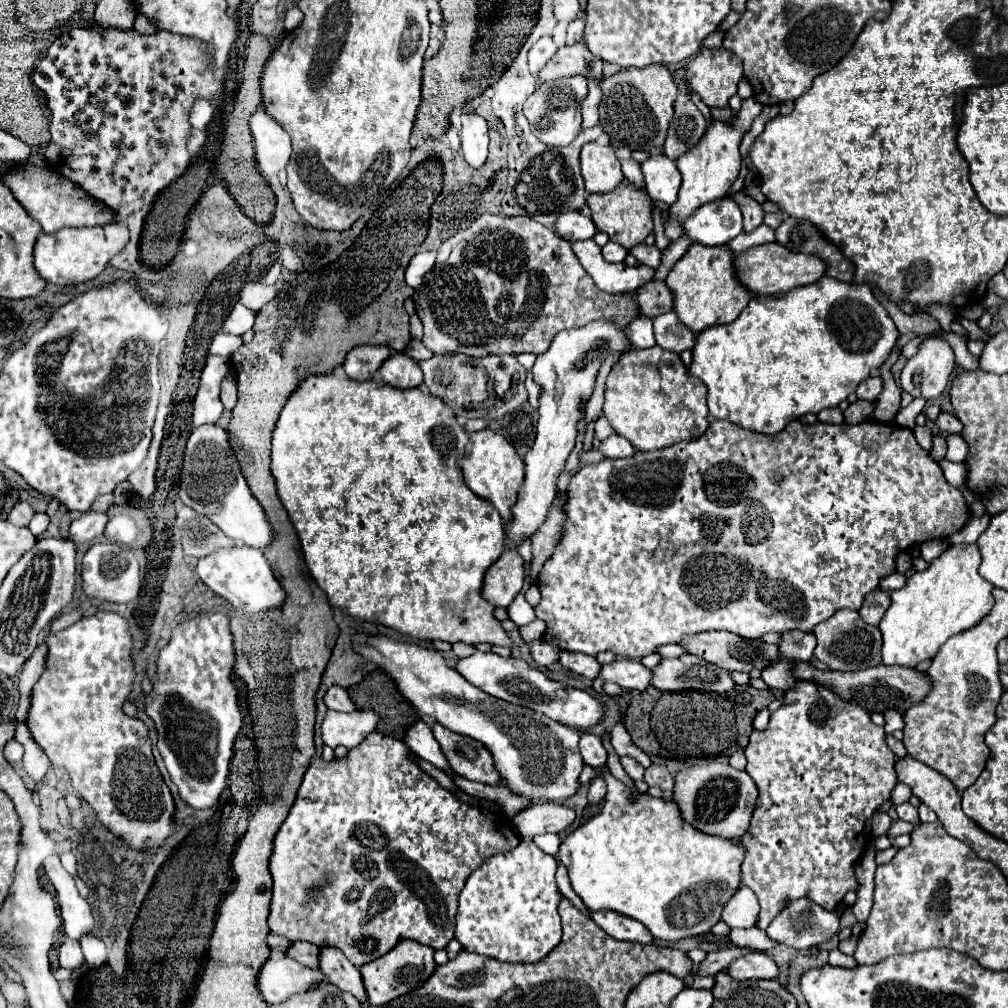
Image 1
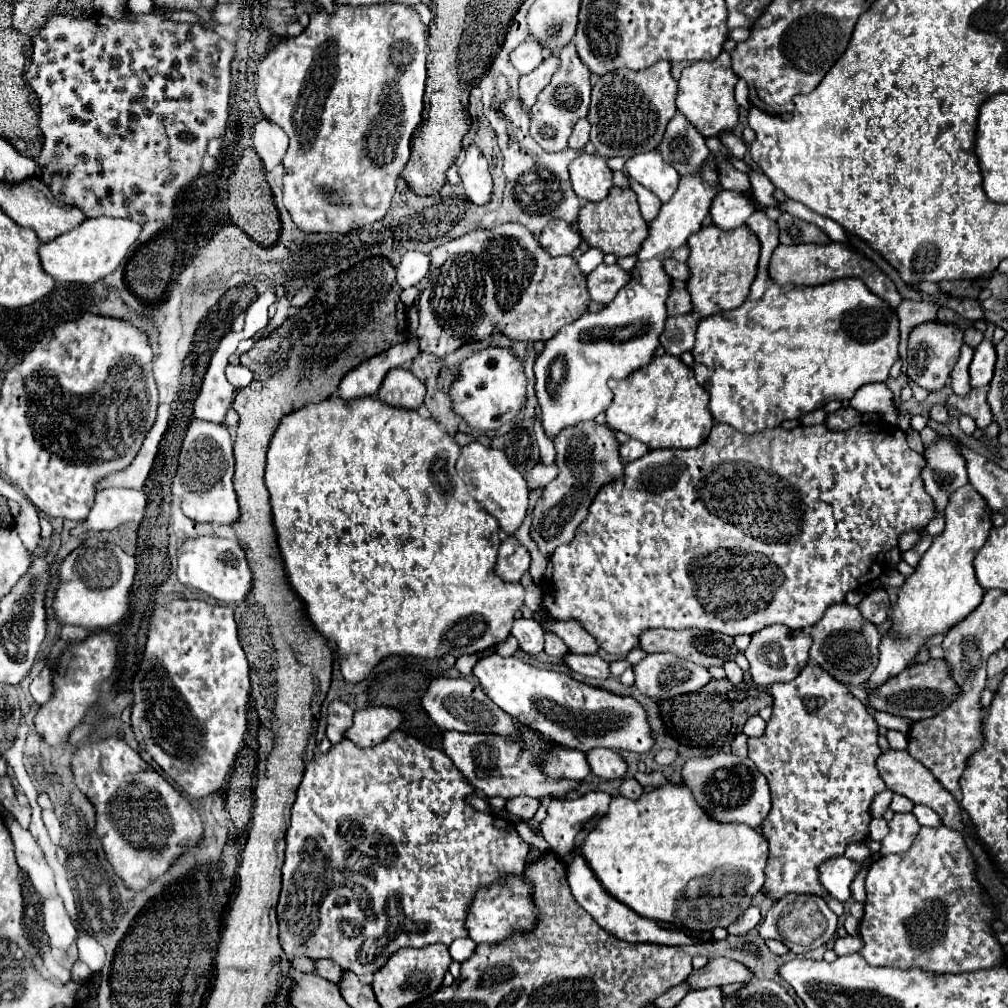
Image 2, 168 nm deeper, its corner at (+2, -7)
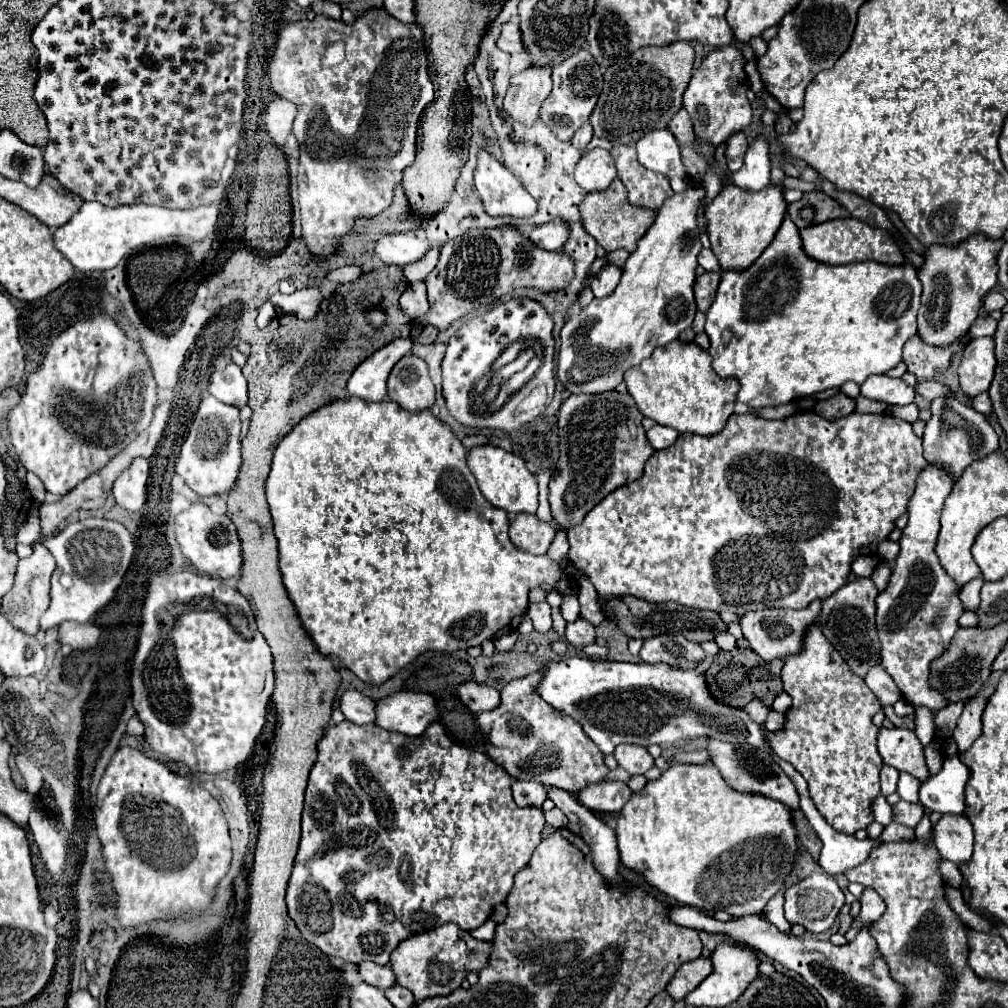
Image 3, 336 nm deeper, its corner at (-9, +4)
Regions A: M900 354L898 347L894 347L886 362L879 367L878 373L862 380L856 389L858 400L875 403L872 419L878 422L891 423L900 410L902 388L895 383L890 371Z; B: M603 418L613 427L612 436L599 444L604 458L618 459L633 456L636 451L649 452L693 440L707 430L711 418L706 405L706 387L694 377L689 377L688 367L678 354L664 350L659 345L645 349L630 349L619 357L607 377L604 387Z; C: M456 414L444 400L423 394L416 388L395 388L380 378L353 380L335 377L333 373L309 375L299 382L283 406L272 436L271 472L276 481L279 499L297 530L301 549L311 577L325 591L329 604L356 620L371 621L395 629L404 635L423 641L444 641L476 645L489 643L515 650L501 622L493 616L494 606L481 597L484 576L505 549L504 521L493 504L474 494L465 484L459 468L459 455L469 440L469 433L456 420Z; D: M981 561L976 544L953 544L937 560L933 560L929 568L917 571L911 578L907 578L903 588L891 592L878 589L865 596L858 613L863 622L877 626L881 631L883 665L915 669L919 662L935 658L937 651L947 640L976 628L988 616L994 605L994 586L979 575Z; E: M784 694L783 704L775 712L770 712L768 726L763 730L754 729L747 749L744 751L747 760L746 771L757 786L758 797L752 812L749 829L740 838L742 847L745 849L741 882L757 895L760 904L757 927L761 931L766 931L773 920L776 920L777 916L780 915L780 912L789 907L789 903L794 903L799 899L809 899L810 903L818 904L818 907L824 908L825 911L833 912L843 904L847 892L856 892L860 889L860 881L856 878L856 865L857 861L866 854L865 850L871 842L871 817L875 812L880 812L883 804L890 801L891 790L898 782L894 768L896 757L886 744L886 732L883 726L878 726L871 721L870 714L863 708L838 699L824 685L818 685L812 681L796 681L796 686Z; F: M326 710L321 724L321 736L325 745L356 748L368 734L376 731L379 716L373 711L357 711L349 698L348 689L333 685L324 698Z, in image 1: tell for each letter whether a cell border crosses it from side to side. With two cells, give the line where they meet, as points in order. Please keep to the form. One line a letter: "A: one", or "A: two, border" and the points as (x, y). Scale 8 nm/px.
A: two, border (877, 373), (880, 375), (883, 387), (875, 403)
B: two, border (613, 433), (624, 437), (636, 450)
C: one
D: two, border (889, 592), (890, 604), (882, 615), (878, 627)
E: one
F: two, border (355, 708), (349, 712), (328, 709)

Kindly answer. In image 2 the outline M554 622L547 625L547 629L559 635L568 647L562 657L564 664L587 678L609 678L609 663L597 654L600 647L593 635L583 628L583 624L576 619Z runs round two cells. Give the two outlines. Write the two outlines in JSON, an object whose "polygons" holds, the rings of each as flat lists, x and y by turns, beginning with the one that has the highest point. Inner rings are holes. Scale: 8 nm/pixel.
{"polygons":[[[569,619,567,621,554,622,551,625,547,625,547,629,563,639,568,651,597,654,600,647,597,645,593,635,588,633,579,621]],[[567,651,562,659,566,666,581,676,603,680,610,677,609,663,606,663,598,654]]]}

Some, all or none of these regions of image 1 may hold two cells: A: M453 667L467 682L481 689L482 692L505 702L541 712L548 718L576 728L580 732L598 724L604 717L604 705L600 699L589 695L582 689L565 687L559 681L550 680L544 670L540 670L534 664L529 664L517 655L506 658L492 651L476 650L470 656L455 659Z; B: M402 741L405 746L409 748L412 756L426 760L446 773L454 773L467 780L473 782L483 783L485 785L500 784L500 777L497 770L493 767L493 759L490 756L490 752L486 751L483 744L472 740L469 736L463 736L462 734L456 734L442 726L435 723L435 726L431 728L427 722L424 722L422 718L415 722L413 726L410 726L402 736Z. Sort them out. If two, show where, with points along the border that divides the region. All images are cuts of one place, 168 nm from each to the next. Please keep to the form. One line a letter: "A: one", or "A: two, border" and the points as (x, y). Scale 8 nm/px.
A: one
B: two, border (432, 728), (435, 741), (439, 745), (445, 762), (452, 772)

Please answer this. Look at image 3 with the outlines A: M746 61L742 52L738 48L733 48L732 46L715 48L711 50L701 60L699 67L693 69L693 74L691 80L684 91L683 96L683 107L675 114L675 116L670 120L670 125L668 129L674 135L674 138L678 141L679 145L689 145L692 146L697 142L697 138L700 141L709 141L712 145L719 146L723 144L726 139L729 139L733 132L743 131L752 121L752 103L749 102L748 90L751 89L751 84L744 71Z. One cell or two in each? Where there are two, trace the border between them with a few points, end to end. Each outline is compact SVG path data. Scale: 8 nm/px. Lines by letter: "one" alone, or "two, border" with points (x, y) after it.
A: two, border (682, 107), (689, 115), (696, 138)

